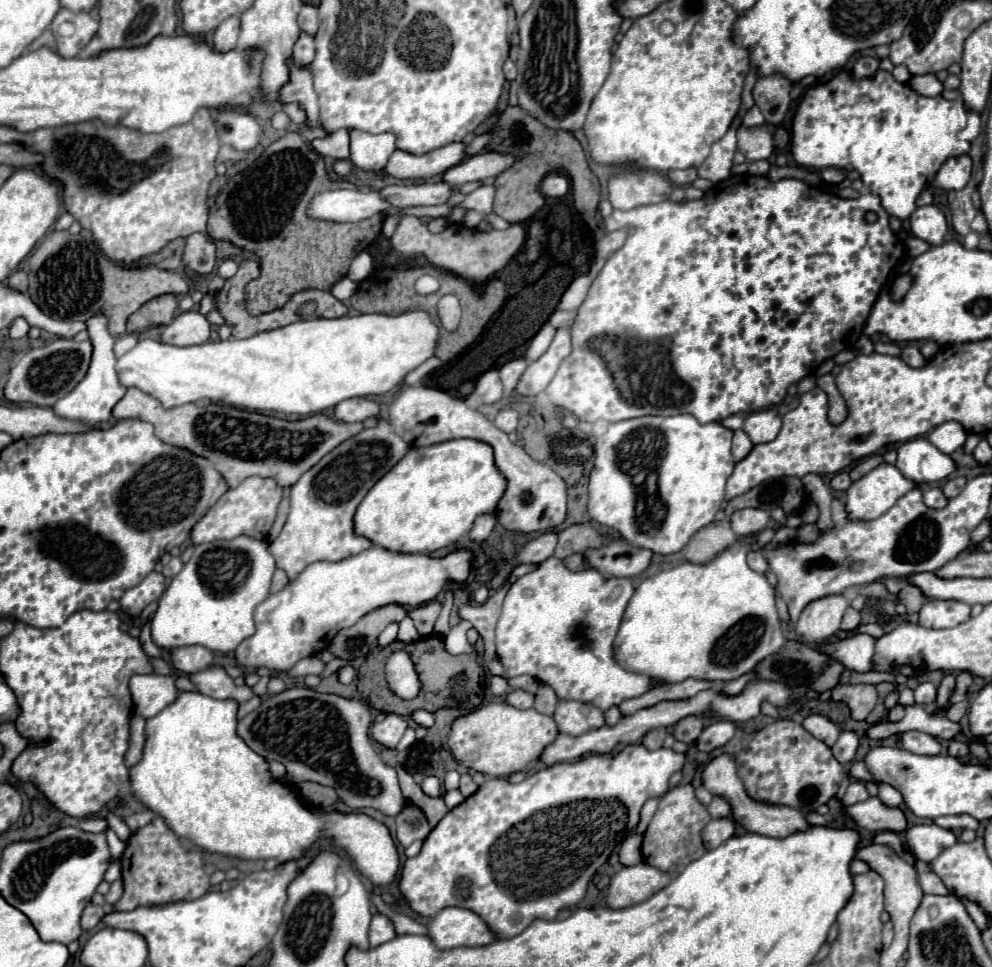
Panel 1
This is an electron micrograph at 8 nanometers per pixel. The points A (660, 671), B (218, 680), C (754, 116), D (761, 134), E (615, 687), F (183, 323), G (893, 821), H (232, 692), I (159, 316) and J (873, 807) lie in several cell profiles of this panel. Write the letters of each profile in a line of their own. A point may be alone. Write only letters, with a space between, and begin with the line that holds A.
A
B H
C
D
E
F
G J
I

